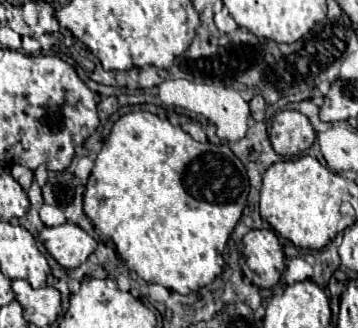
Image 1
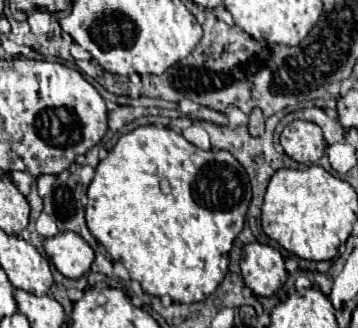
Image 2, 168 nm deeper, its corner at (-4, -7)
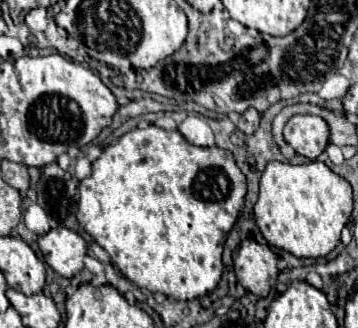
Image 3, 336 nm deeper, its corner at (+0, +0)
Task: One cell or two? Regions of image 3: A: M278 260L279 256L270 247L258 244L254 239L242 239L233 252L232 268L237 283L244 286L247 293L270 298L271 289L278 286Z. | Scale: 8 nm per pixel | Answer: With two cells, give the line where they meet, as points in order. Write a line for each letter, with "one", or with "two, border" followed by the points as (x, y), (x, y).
A: one

